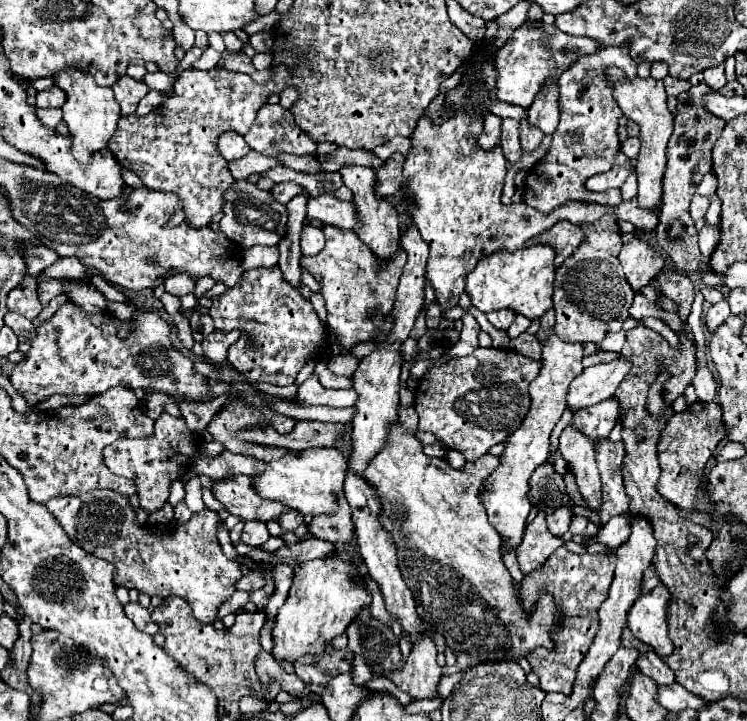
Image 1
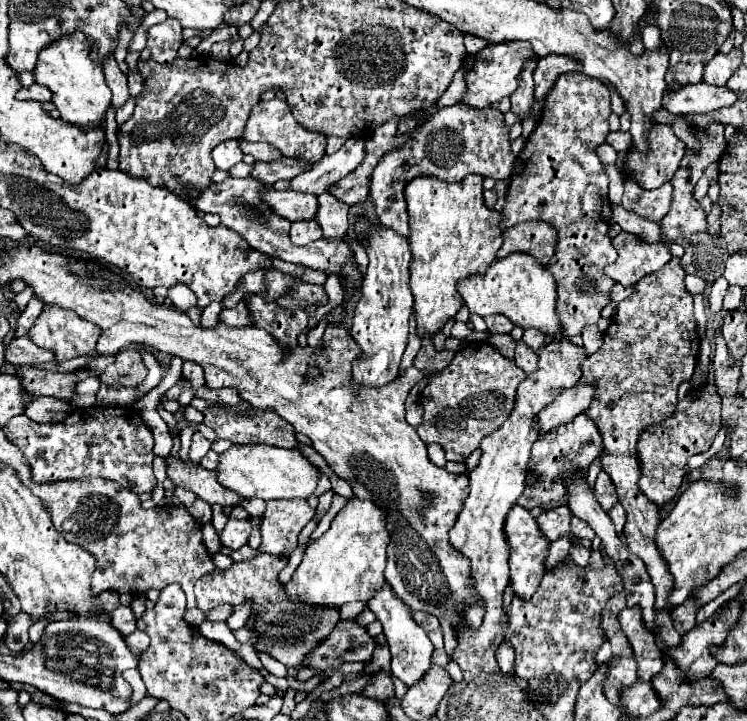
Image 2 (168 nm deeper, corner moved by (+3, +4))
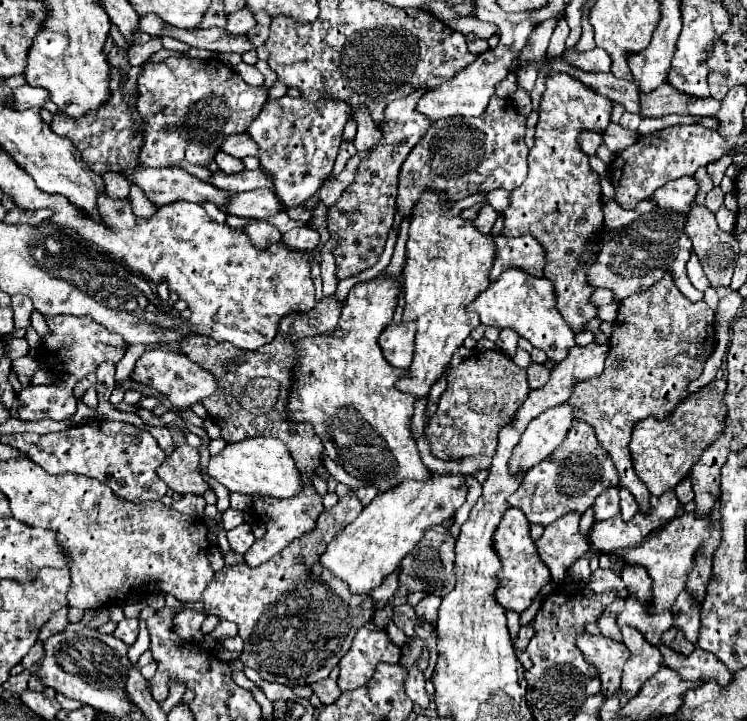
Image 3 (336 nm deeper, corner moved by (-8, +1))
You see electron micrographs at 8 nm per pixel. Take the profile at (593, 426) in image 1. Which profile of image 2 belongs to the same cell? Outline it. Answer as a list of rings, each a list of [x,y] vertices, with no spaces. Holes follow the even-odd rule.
[[[585,413],[577,415],[571,423],[559,425],[555,431],[537,439],[537,443],[533,445],[531,467],[527,467],[527,473],[533,473],[537,477],[537,483],[525,485],[525,491],[521,499],[517,499],[517,503],[525,509],[533,509],[533,507],[555,509],[567,505],[567,489],[553,489],[553,481],[567,487],[567,483],[573,477],[577,475],[585,477],[589,465],[599,457],[601,451],[603,451],[603,439],[599,435],[599,429],[595,427],[595,423],[591,423],[591,419]]]

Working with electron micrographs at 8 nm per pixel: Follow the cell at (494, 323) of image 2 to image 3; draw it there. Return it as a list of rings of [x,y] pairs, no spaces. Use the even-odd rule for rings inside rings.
[[[504,328],[504,330],[500,330],[500,338],[498,338],[498,342],[496,342],[496,346],[498,346],[498,350],[502,350],[506,356],[514,356],[514,352],[516,352],[516,348],[518,348],[518,332],[516,330],[508,330],[508,328]]]

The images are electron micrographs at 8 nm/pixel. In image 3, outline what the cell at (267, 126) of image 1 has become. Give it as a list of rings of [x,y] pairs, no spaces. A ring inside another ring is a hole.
[[[284,96],[280,100],[268,100],[260,116],[250,124],[248,134],[262,150],[258,156],[260,166],[268,174],[274,174],[274,190],[278,190],[278,196],[288,208],[312,198],[328,178],[346,122],[346,106],[338,106],[338,102],[322,102],[322,106],[314,110],[304,98]]]

